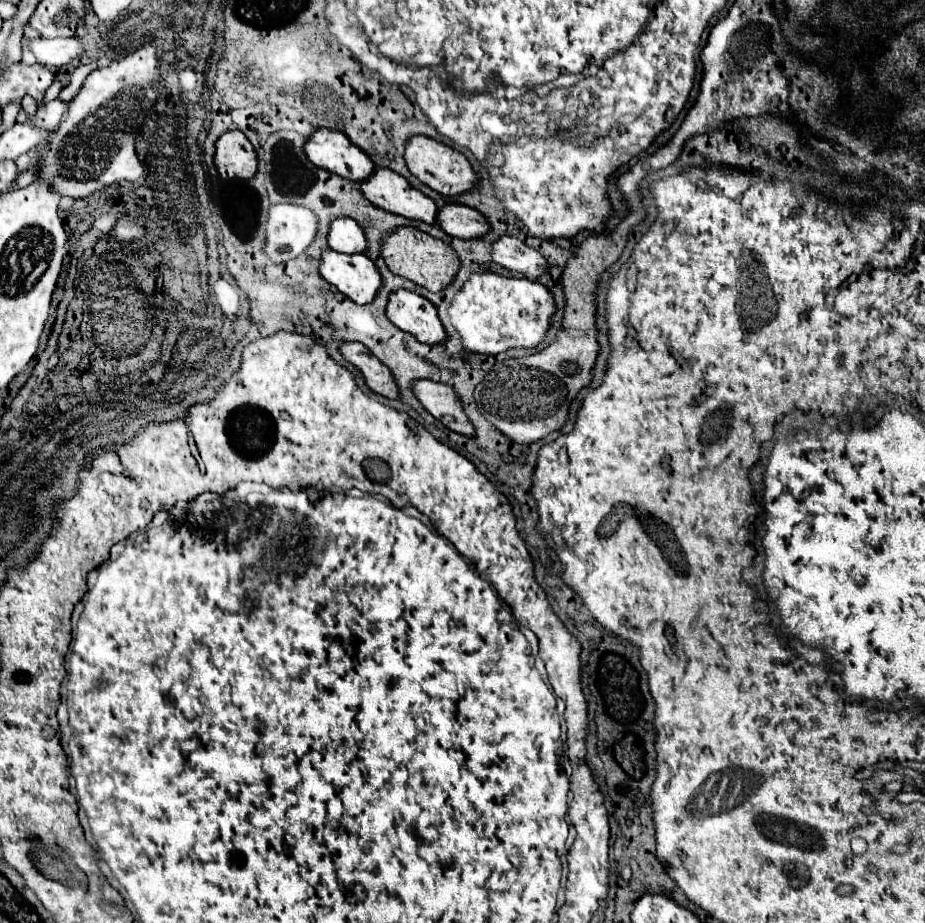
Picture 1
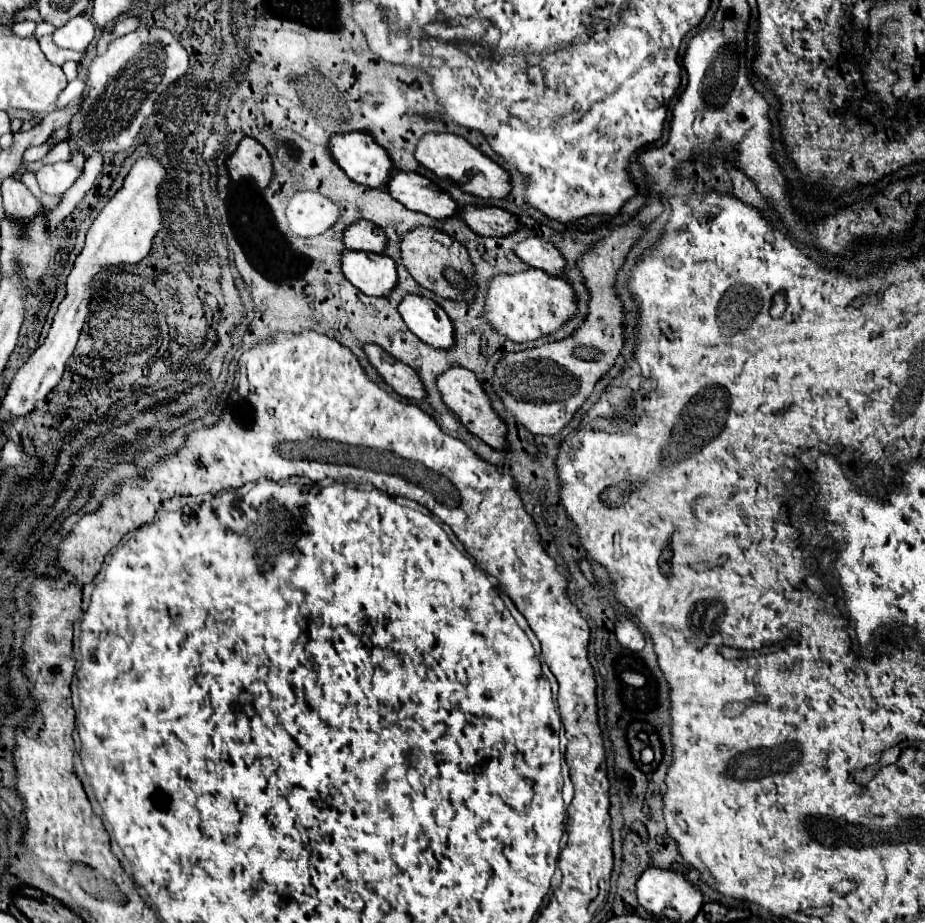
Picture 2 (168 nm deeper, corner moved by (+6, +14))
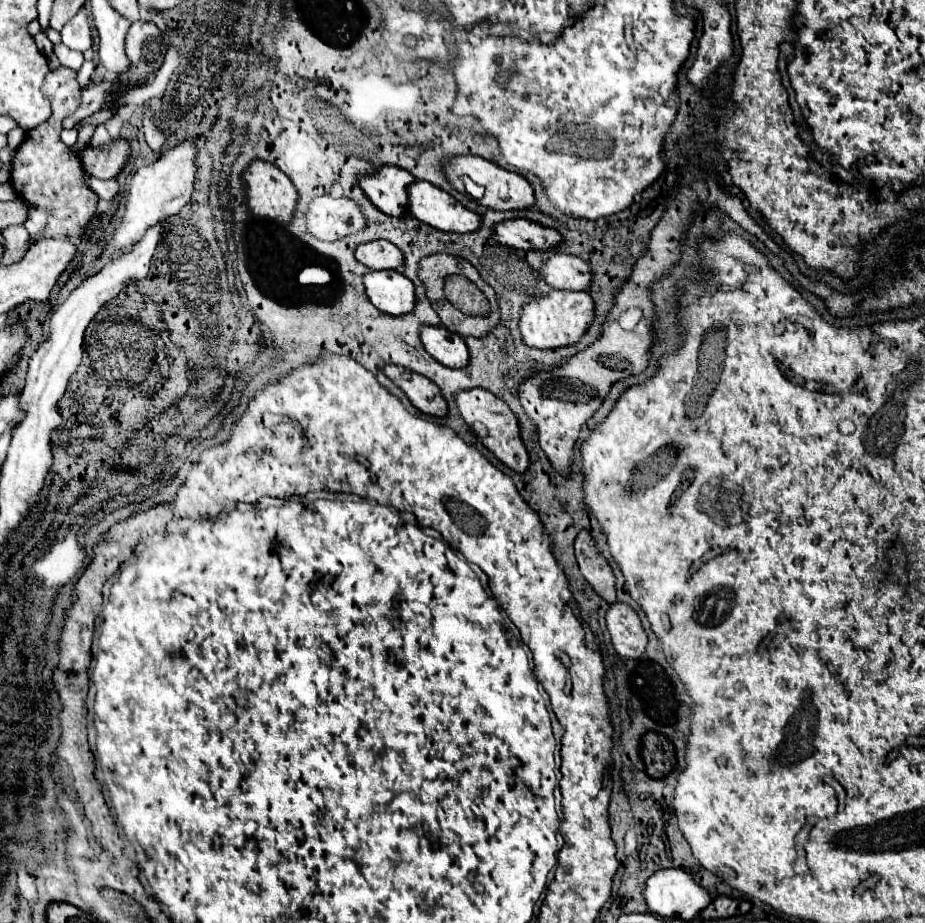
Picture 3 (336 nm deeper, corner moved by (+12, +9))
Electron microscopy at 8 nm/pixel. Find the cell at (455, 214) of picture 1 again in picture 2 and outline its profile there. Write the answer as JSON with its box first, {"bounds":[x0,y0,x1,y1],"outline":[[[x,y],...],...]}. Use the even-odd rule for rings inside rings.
{"bounds":[458,207,520,237],"outline":[[[466,207],[460,209],[458,217],[484,237],[506,237],[520,229],[518,217],[500,207]]]}

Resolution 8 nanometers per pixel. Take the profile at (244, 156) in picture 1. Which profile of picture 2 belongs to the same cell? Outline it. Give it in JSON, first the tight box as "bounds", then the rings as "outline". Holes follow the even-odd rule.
{"bounds":[226,137,274,191],"outline":[[[244,137],[234,151],[234,155],[226,161],[230,177],[234,181],[252,179],[256,181],[256,187],[262,191],[270,185],[274,177],[274,167],[268,151],[252,137]]]}

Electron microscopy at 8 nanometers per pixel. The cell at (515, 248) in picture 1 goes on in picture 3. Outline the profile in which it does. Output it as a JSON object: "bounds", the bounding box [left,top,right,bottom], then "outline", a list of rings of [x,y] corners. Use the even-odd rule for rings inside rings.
{"bounds":[542,254,590,290],"outline":[[[550,254],[542,266],[542,278],[558,290],[588,290],[590,266],[578,256]]]}

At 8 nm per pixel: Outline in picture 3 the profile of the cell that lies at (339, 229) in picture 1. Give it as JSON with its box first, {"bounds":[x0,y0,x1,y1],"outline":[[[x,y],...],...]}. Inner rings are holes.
{"bounds":[356,240,404,270],"outline":[[[372,240],[358,244],[356,260],[368,266],[370,270],[394,270],[404,264],[402,252],[388,240]]]}

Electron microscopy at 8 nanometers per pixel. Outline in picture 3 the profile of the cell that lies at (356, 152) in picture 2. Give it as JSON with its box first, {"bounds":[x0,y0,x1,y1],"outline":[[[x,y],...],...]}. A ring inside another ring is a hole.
{"bounds":[358,166,414,216],"outline":[[[380,166],[362,174],[358,182],[378,210],[390,216],[406,216],[406,186],[408,182],[414,182],[410,172],[398,166]]]}

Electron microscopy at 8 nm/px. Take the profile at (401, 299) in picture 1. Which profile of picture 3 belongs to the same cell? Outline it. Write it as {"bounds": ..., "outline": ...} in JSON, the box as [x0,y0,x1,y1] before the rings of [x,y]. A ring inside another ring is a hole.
{"bounds":[420,324,468,368],"outline":[[[424,324],[420,326],[420,340],[430,356],[434,356],[446,368],[462,368],[468,362],[468,350],[458,334],[444,326]]]}

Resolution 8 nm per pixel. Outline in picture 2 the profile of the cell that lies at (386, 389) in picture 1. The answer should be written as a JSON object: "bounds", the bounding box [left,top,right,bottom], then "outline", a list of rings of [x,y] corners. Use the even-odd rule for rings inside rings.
{"bounds":[364,345,426,401],"outline":[[[366,345],[364,351],[368,353],[368,359],[376,367],[376,371],[396,393],[416,401],[426,399],[426,391],[420,381],[420,375],[410,365],[388,355],[380,345]]]}

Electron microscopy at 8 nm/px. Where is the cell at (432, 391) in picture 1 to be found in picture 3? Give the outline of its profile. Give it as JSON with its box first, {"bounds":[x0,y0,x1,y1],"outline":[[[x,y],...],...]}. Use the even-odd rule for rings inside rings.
{"bounds":[454,388,528,472],"outline":[[[472,388],[472,390],[460,390],[456,396],[454,396],[456,404],[458,404],[458,410],[460,410],[460,416],[464,418],[464,422],[468,426],[474,426],[474,424],[482,424],[486,428],[486,436],[480,436],[478,440],[500,460],[504,462],[510,470],[514,472],[524,472],[528,468],[528,452],[522,444],[522,438],[520,438],[520,428],[518,428],[518,420],[516,416],[510,412],[510,408],[500,400],[496,398],[492,392],[484,390],[484,388]]]}

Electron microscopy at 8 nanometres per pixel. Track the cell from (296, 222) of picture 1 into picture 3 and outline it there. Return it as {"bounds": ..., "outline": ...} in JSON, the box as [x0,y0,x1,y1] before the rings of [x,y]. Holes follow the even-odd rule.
{"bounds":[304,196,366,240],"outline":[[[318,196],[308,204],[304,216],[308,224],[306,232],[318,240],[338,240],[366,226],[358,204],[348,198]]]}

